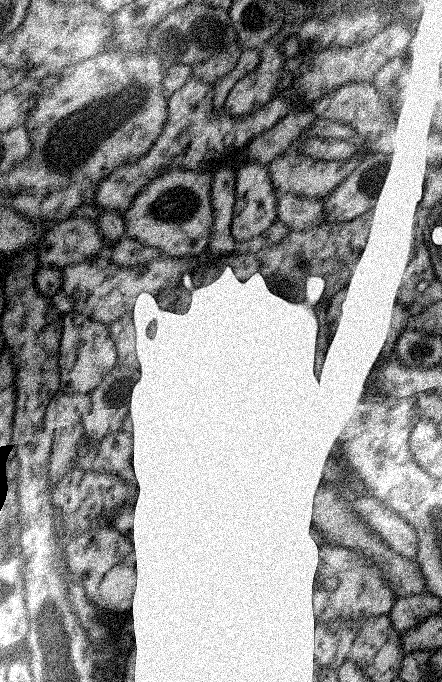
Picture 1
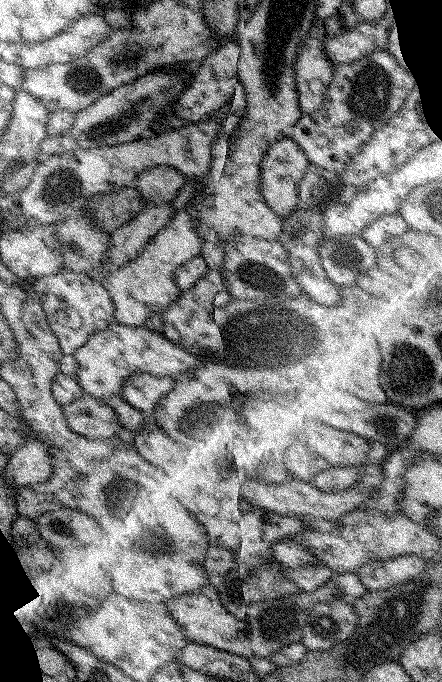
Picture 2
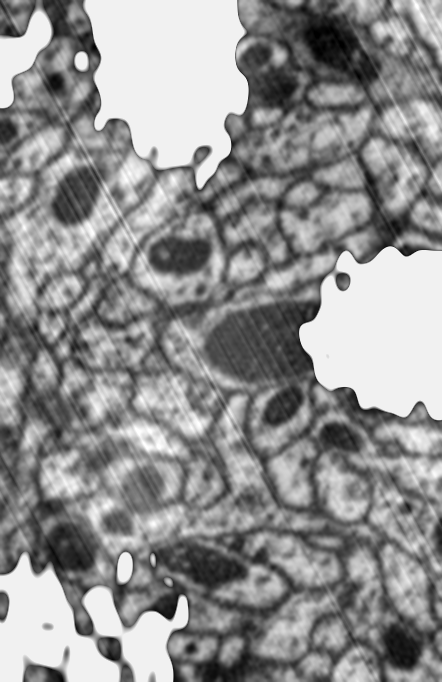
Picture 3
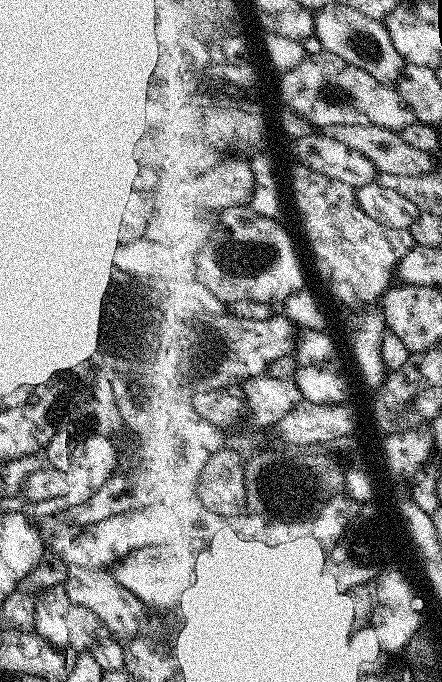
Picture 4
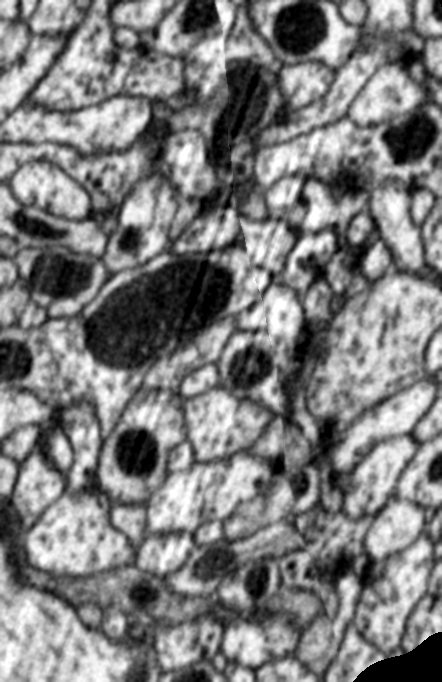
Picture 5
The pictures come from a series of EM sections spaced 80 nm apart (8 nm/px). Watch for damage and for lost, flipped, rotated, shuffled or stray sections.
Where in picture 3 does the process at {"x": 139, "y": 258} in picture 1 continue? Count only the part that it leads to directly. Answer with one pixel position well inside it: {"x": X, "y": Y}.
{"x": 121, "y": 303}

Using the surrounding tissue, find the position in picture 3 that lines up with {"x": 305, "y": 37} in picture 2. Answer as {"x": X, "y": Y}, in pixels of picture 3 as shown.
{"x": 409, "y": 611}

